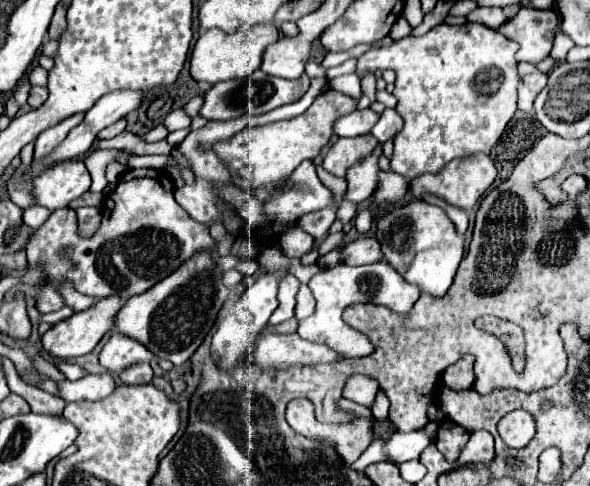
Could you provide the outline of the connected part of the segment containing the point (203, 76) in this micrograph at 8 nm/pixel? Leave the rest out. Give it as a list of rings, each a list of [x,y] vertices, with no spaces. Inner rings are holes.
[[[260,24],[260,26],[242,26],[234,34],[224,34],[216,28],[206,30],[200,34],[200,38],[194,44],[192,56],[190,56],[190,76],[196,82],[208,82],[218,84],[232,78],[248,78],[248,74],[254,74],[254,70],[260,68],[262,52],[268,44],[274,44],[280,38],[280,32],[274,24]]]

